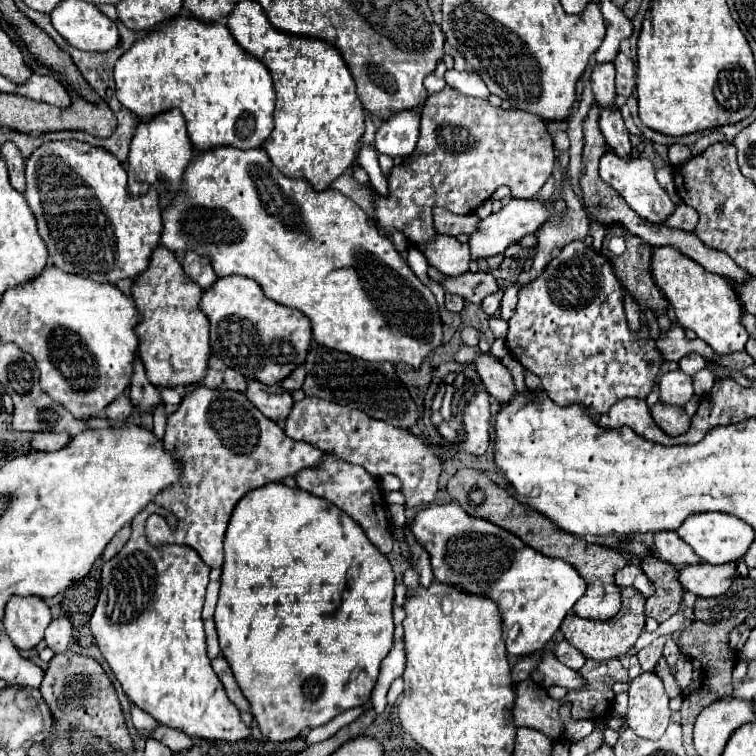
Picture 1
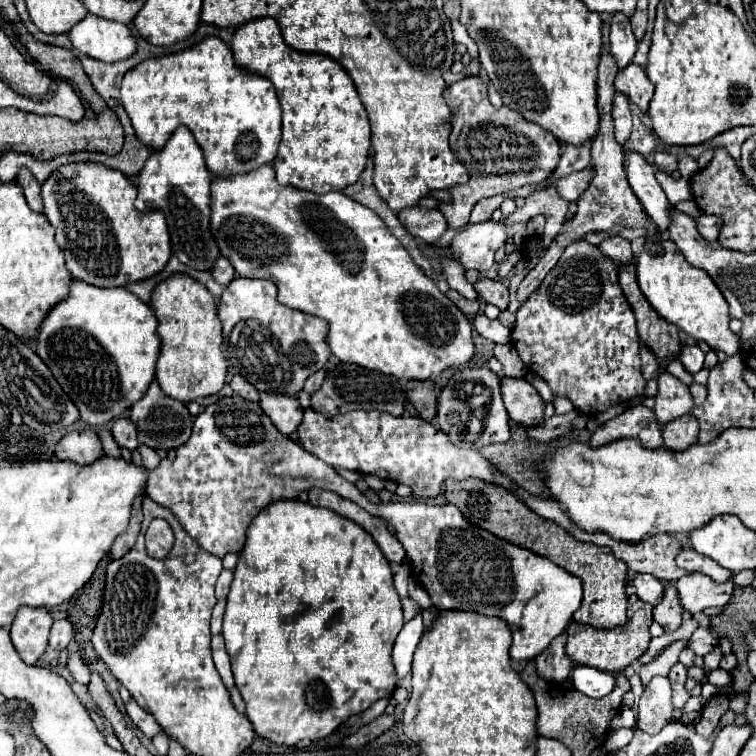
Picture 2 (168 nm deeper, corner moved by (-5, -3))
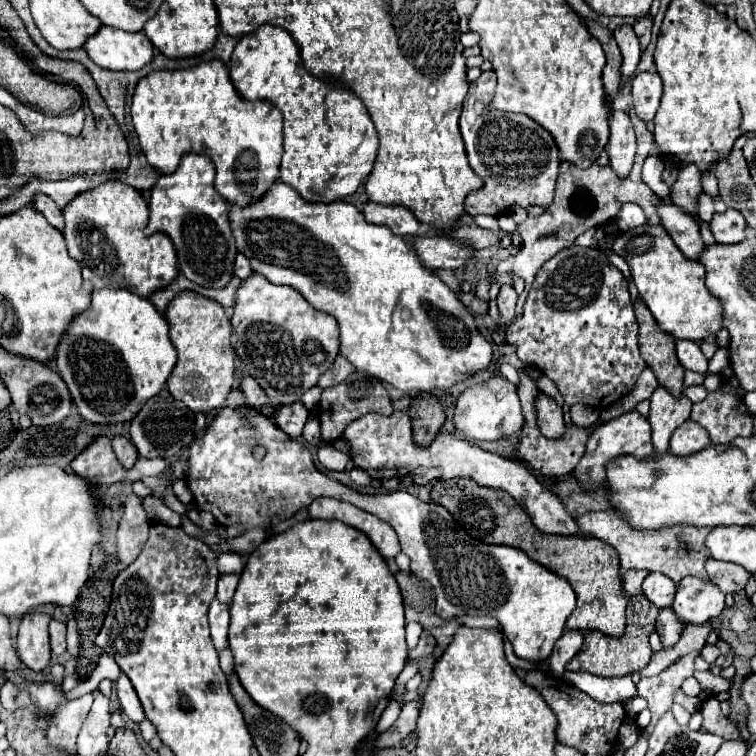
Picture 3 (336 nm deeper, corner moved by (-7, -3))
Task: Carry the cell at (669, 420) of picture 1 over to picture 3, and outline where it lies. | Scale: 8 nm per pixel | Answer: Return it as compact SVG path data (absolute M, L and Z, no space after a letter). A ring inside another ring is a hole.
M691 419L685 421L681 427L677 427L671 437L673 455L693 455L697 451L703 451L709 445L711 445L711 439L709 439L707 431Z

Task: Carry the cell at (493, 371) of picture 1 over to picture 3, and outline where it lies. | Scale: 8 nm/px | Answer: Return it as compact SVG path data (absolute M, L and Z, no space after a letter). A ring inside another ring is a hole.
M539 393L535 405L537 405L537 423L541 433L549 439L557 439L559 435L563 435L565 421L563 421L561 407L545 393Z

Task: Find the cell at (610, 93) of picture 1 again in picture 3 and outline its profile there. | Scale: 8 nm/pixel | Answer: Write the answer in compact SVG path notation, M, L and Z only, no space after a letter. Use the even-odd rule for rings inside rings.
M613 111L611 115L611 137L609 137L609 159L611 169L625 179L631 173L633 157L635 157L635 133L631 121L625 111Z

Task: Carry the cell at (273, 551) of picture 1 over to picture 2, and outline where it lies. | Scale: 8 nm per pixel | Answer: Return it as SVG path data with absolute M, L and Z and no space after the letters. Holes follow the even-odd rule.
M279 499L277 503L269 503L269 507L263 507L253 517L253 523L247 531L245 547L233 571L233 583L227 595L227 609L223 617L223 637L227 653L231 657L235 685L241 691L243 701L247 703L247 717L253 723L255 733L259 737L265 737L271 743L279 745L295 745L301 739L317 741L331 735L351 715L357 715L375 701L391 695L393 689L397 687L397 677L391 663L391 649L401 627L403 627L403 611L399 595L393 587L393 573L389 561L381 555L377 543L369 539L369 533L361 531L357 523L349 523L349 519L337 515L335 511L325 511L299 499Z

